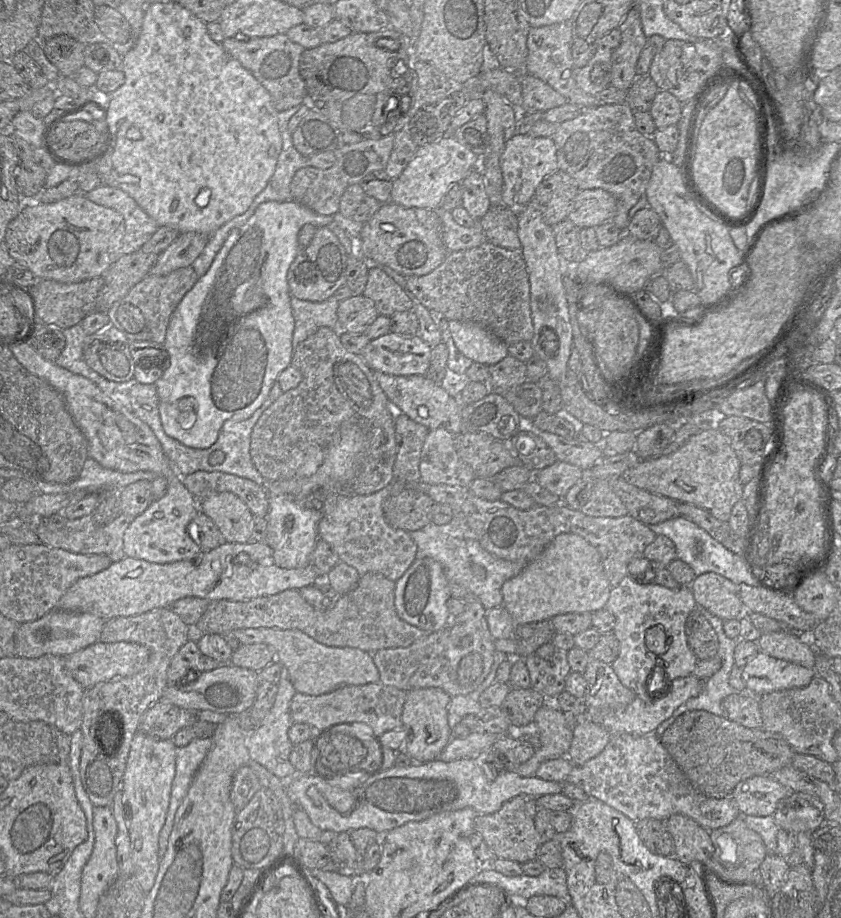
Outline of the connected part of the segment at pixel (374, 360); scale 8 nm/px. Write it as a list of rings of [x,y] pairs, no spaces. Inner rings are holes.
[[[390,332],[371,340],[361,357],[373,371],[396,376],[425,375],[431,351],[418,335],[405,337]]]

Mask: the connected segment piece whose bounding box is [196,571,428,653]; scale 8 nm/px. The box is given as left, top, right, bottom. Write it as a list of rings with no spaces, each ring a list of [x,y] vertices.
[[[367,572],[361,575],[351,591],[339,595],[334,606],[327,611],[317,610],[295,589],[242,602],[213,601],[196,623],[196,627],[200,634],[219,635],[230,635],[234,630],[245,628],[296,629],[330,647],[352,647],[369,653],[386,648],[408,647],[428,633],[398,616],[395,608],[395,587],[395,581],[381,573]]]

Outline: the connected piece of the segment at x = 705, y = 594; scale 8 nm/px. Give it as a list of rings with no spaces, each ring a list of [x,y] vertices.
[[[707,572],[694,578],[690,585],[697,607],[722,620],[739,619],[744,606],[738,585],[715,572]]]

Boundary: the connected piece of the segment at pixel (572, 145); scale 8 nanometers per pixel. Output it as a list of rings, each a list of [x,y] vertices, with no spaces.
[[[606,104],[582,108],[575,119],[561,123],[551,138],[556,145],[558,170],[567,173],[579,190],[600,188],[615,197],[617,211],[611,221],[625,233],[629,224],[629,210],[645,193],[652,169],[662,156],[652,136],[644,136],[638,132],[630,107],[627,104]]]

